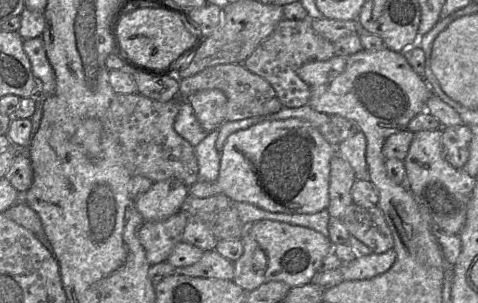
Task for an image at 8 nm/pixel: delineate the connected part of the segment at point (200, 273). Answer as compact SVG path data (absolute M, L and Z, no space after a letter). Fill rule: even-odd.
M215 249L205 251L195 264L176 270L189 277L223 280L233 280L234 277L234 263L221 256Z

